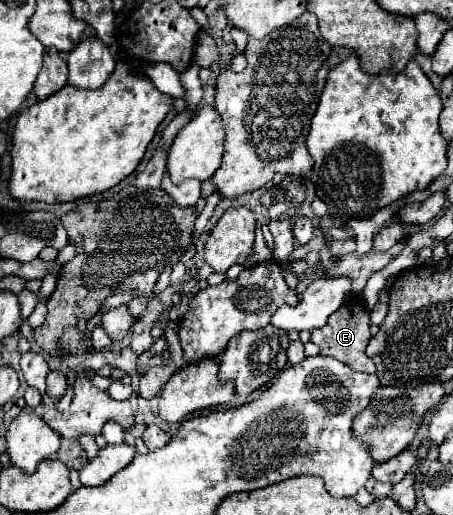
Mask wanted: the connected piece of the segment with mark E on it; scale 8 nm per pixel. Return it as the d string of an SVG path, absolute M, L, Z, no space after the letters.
M348 296L344 300L344 304L340 306L340 310L336 310L336 314L332 314L328 318L328 324L322 326L320 330L312 330L312 342L320 346L320 354L322 356L332 356L344 364L348 364L350 368L354 370L360 370L360 372L376 372L376 366L374 362L366 356L366 344L368 340L372 338L370 334L370 320L368 320L368 308L364 306L364 300L356 298L356 296Z

